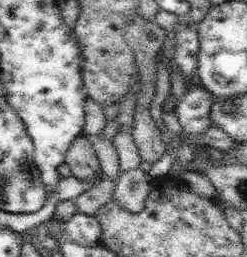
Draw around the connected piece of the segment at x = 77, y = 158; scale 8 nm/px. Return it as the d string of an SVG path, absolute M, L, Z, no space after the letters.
M79 135L69 147L64 160L69 166L73 177L79 182L93 184L97 177L104 178L99 159L90 138Z

